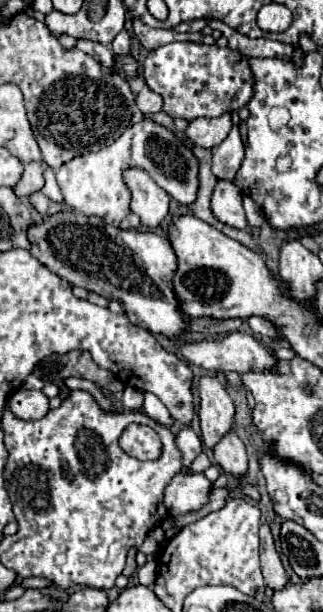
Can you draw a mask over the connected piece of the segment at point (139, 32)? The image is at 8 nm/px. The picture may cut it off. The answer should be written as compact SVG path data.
M133 18L133 32L147 50L155 50L155 48L175 42L175 40L191 40L191 42L203 40L203 34L199 34L199 32L197 34L179 34L175 30L159 30L159 28L145 26L139 18Z

